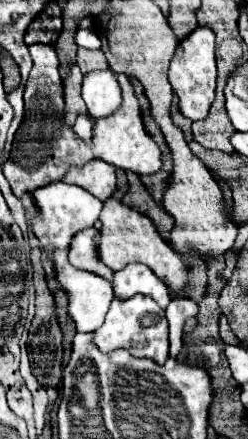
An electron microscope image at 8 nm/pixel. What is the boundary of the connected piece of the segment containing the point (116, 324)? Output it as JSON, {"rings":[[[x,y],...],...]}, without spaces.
{"rings":[[[135,295],[131,299],[113,297],[111,309],[105,317],[105,323],[95,331],[95,343],[101,351],[113,351],[119,347],[129,349],[135,357],[149,357],[163,365],[169,357],[169,325],[165,319],[165,311],[159,305],[143,295]]]}

